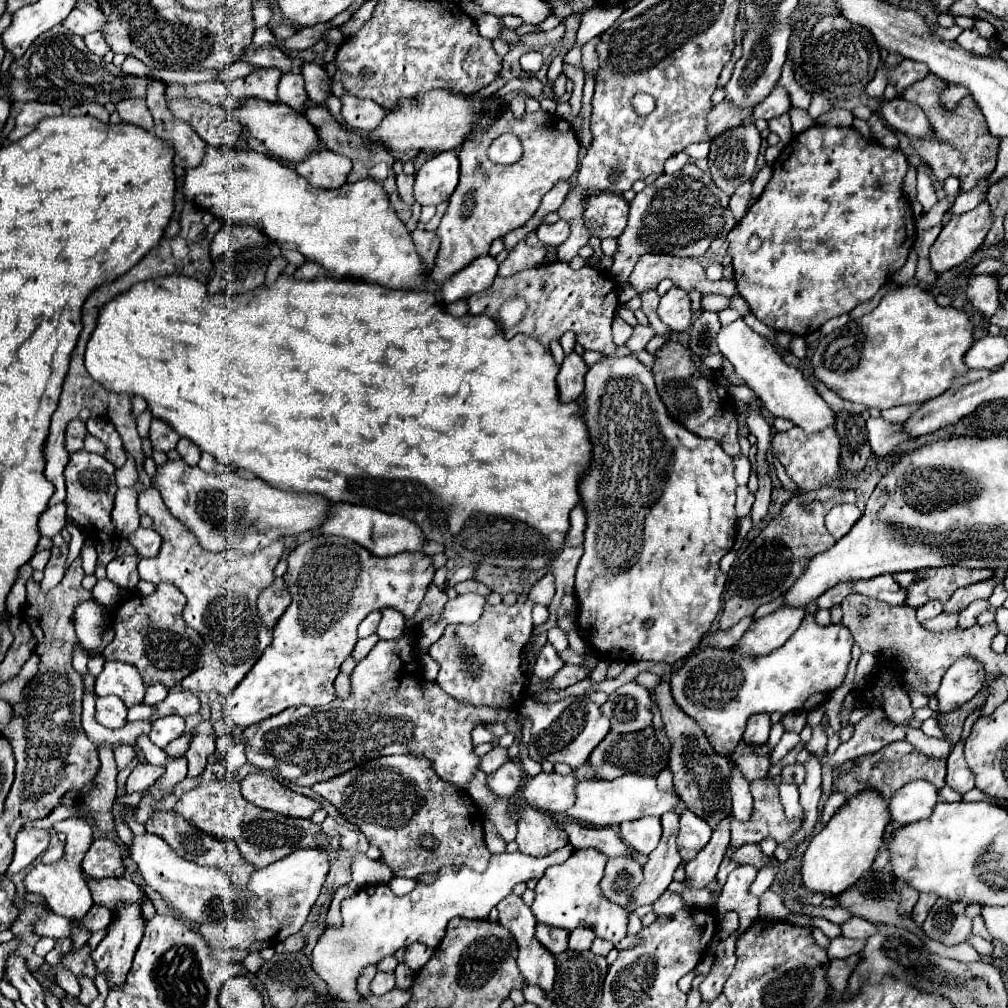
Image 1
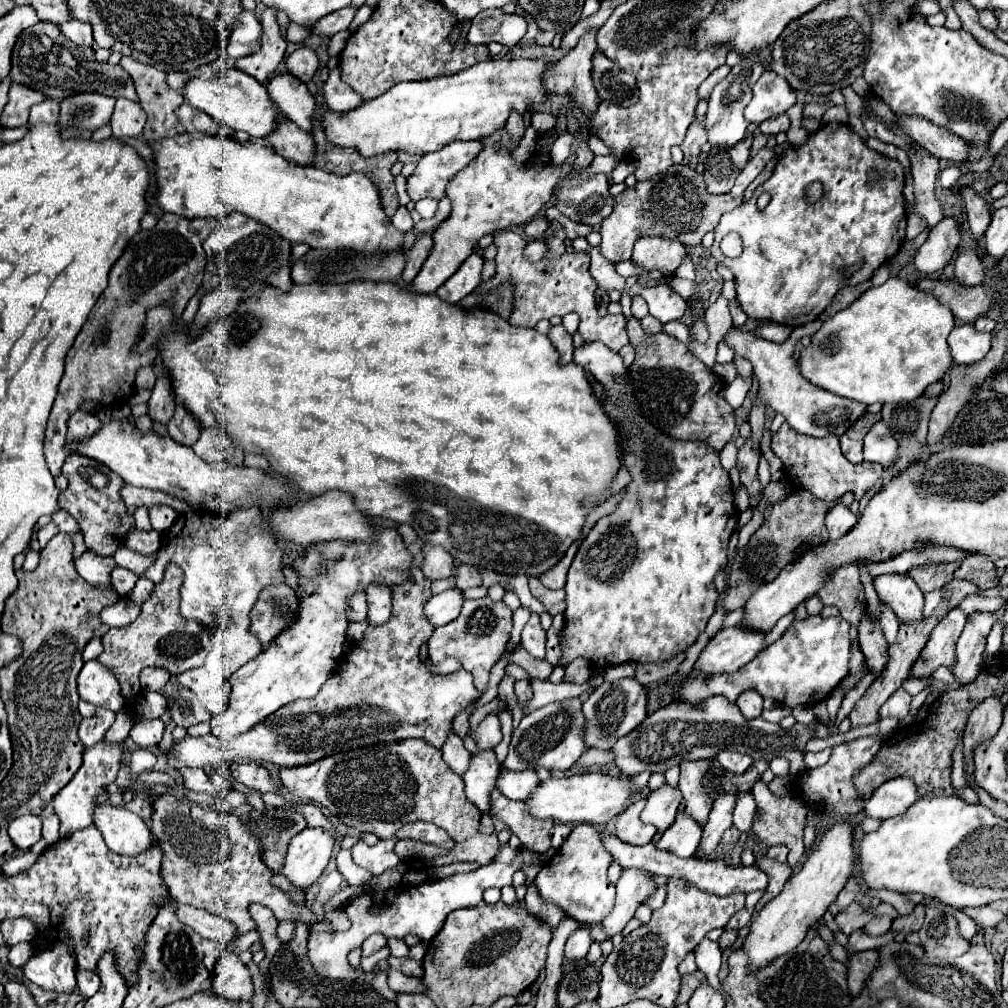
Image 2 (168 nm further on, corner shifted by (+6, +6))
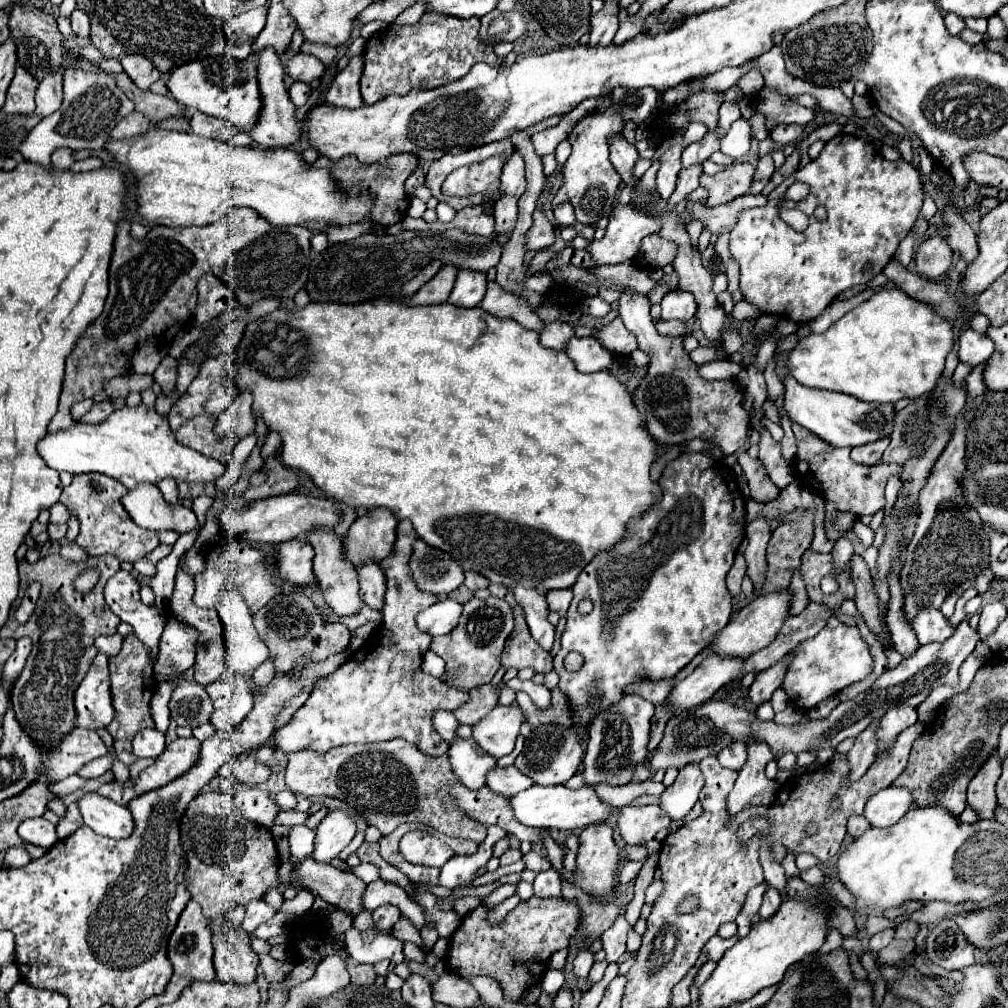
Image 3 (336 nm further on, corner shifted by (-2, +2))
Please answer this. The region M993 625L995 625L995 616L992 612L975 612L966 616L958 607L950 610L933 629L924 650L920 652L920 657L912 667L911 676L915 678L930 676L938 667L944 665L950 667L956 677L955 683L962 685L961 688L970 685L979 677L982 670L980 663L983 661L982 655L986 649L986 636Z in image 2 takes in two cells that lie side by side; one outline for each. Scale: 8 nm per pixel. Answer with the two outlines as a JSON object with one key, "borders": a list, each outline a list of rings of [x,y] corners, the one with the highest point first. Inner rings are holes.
{"borders":[[[[958,607],[943,616],[940,624],[933,629],[924,650],[920,652],[920,657],[914,663],[911,676],[915,678],[930,676],[941,665],[951,667],[956,643],[966,623],[967,616]]],[[[975,612],[967,616],[967,623],[964,626],[964,630],[956,643],[954,662],[950,669],[954,677],[956,677],[955,683],[964,686],[970,685],[976,678],[979,677],[979,673],[982,670],[980,663],[982,663],[982,655],[986,649],[986,636],[989,634],[993,625],[995,625],[995,616],[991,612]]]]}

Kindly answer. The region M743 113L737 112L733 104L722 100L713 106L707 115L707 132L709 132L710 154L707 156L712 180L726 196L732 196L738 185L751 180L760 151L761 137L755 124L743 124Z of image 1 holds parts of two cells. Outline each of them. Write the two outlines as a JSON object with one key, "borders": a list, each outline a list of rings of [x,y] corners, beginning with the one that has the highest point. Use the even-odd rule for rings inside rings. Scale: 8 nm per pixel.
{"borders":[[[[722,100],[718,105],[713,106],[710,114],[707,115],[707,132],[709,132],[709,142],[719,137],[723,132],[735,127],[743,126],[743,113],[737,112],[733,104],[727,100]]],[[[752,122],[727,130],[710,142],[710,154],[707,156],[709,172],[714,183],[726,196],[732,196],[738,185],[751,180],[756,174],[756,158],[761,145],[760,135],[759,130]]]]}

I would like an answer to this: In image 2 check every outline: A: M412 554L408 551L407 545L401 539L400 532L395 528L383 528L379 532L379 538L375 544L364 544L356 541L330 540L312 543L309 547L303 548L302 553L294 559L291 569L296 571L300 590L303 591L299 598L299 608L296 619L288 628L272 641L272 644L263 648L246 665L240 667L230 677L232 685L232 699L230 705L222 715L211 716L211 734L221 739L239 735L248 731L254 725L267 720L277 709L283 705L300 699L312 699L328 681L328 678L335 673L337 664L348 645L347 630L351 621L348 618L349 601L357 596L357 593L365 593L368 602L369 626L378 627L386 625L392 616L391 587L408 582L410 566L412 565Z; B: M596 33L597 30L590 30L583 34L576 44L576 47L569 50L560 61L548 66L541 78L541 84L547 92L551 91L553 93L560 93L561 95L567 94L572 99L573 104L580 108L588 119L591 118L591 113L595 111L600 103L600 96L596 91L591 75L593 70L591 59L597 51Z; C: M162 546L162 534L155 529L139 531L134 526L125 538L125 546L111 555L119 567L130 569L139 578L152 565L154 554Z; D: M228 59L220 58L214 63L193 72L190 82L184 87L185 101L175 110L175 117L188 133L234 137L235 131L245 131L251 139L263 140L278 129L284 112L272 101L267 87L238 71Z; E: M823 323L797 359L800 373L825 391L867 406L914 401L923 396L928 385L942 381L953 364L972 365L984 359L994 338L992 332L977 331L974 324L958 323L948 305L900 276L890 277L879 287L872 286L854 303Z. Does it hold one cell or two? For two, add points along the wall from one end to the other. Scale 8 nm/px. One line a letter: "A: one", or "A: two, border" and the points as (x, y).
A: two, border (390, 587), (373, 583), (365, 592)
B: one
C: two, border (124, 546), (144, 555), (153, 555)
D: two, border (185, 100), (203, 110), (215, 120), (227, 124), (235, 130)
E: two, border (958, 323), (950, 331), (946, 339), (953, 363)

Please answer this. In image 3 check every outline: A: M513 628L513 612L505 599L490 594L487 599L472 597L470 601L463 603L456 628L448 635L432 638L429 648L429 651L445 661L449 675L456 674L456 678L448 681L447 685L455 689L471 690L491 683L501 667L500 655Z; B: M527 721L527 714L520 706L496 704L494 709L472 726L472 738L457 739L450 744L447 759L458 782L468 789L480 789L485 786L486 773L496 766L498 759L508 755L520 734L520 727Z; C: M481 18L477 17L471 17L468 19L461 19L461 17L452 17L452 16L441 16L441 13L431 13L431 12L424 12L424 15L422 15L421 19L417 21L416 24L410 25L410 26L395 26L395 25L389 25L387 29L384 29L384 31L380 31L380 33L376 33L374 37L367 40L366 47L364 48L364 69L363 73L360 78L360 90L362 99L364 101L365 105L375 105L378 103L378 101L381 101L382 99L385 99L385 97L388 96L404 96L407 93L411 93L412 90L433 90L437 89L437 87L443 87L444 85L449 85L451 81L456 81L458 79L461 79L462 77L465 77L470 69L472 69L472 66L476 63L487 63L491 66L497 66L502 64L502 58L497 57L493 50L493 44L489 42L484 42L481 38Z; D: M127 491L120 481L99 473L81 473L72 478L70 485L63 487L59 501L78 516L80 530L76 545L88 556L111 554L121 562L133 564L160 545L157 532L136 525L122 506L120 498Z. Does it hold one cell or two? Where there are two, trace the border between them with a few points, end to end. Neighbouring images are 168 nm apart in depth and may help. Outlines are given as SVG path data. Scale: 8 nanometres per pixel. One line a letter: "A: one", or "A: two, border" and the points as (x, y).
A: one
B: two, border (472, 737), (484, 752), (497, 759)
C: one
D: one

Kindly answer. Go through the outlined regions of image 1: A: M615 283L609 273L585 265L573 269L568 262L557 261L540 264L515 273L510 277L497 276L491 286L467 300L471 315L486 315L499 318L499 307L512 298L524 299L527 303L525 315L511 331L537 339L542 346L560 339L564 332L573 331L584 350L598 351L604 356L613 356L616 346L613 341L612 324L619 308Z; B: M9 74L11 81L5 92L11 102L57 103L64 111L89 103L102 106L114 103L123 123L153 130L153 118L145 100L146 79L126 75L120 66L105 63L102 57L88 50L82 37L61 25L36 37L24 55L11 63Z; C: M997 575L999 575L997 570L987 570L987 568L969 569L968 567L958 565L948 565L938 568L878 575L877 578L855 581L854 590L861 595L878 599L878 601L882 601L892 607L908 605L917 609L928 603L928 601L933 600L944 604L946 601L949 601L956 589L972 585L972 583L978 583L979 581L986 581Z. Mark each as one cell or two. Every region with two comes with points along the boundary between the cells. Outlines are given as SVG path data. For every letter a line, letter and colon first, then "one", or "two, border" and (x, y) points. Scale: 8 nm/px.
A: one
B: two, border (144, 99), (125, 98), (115, 104)
C: two, border (893, 574), (893, 578), (906, 592), (905, 604)

